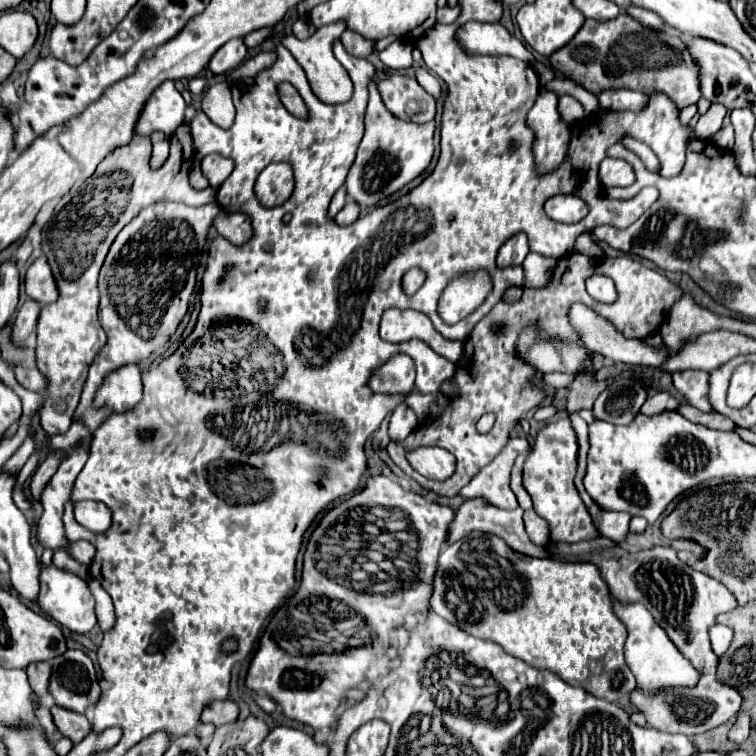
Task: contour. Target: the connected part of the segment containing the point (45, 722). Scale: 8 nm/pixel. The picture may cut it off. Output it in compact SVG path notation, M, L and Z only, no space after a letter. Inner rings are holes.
M39 703L39 705L37 705L37 709L35 709L35 715L37 715L37 718L44 730L46 739L50 740L56 729L56 726L52 720L49 709Z

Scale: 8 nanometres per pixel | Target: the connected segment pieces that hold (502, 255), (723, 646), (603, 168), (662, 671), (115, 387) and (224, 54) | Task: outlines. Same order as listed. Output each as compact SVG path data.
M513 235L511 239L507 239L503 243L503 247L499 249L497 255L497 265L499 267L507 267L507 265L521 265L523 259L529 253L529 245L527 245L527 235Z
M713 625L713 627L709 629L709 637L711 637L711 647L713 647L713 651L715 651L717 655L723 655L723 653L727 651L731 639L733 639L733 631L731 631L729 627L725 627L725 625Z
M603 159L599 165L599 181L603 187L631 187L635 173L623 159Z
M613 597L613 609L617 617L627 627L627 641L625 641L625 661L631 667L637 685L651 693L659 691L663 687L675 687L675 685L695 685L697 683L697 671L691 667L691 663L679 653L679 649L671 643L671 639L665 635L665 631L655 623L651 611L645 609L643 603L621 603Z
M135 363L123 365L123 369L115 369L115 373L107 373L107 377L103 379L103 385L95 393L95 409L99 409L99 405L103 405L115 413L129 411L139 401L141 401L141 371Z
M239 37L239 41L229 41L227 45L223 45L209 61L209 69L213 73L227 73L231 69L235 69L237 65L241 65L247 57L247 47L243 43L243 37Z

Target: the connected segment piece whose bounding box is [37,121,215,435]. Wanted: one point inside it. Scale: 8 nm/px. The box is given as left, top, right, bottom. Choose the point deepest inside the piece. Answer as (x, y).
(76, 239)

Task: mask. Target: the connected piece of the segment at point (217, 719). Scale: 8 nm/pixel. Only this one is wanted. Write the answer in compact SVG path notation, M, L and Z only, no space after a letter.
M211 701L211 705L205 705L201 713L201 723L213 723L213 725L225 725L233 723L239 715L239 707L231 701Z

